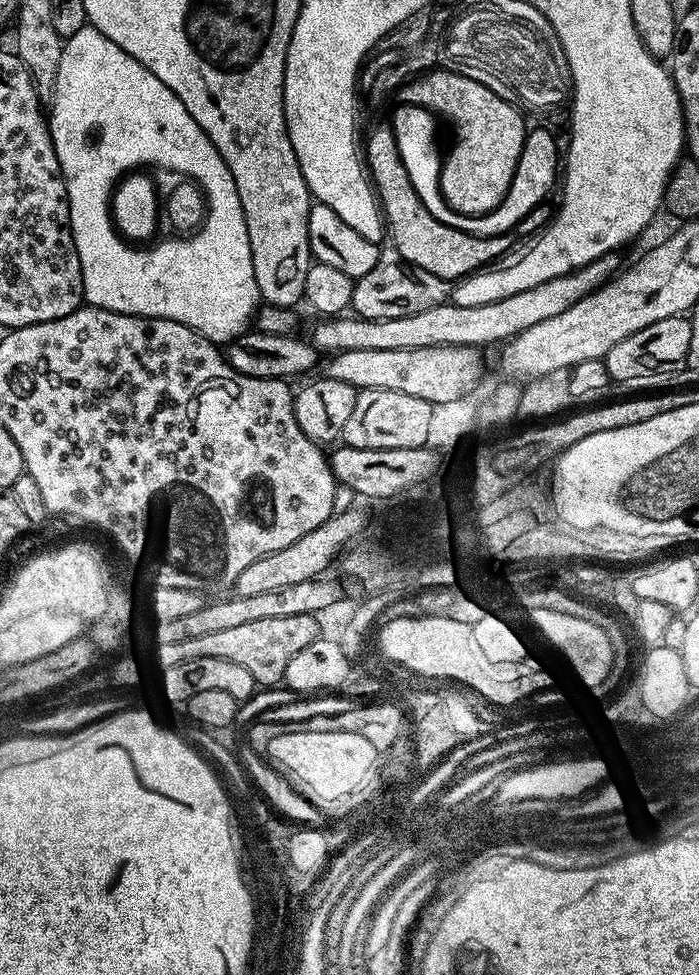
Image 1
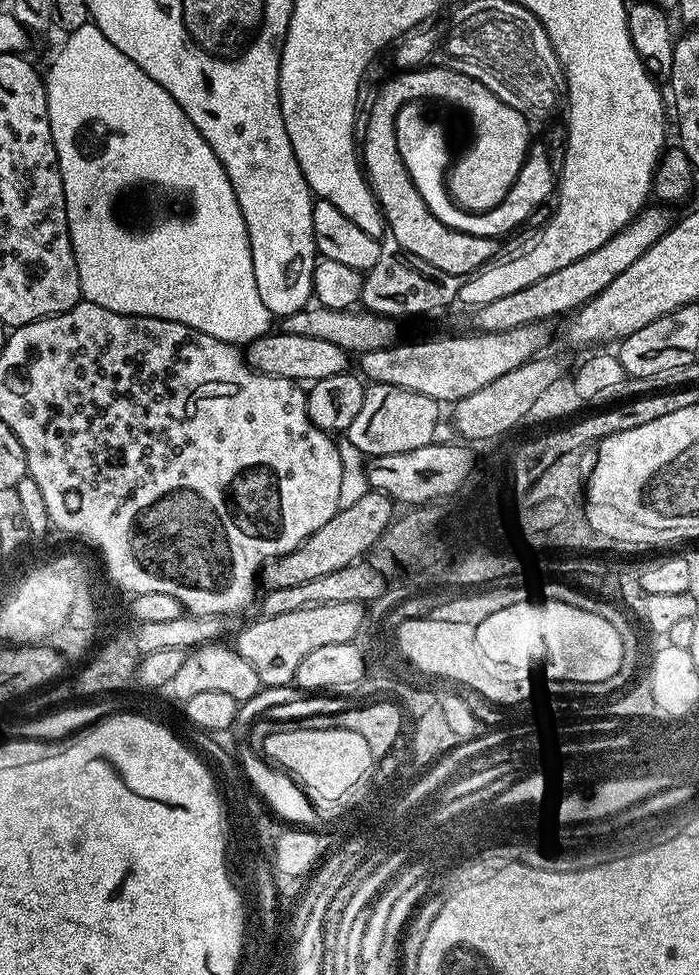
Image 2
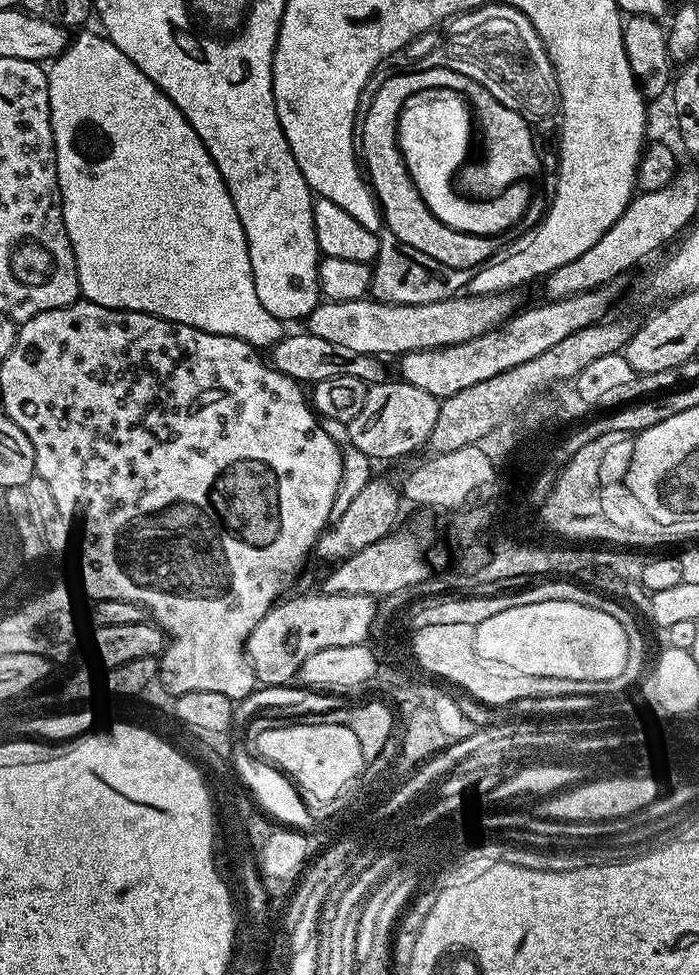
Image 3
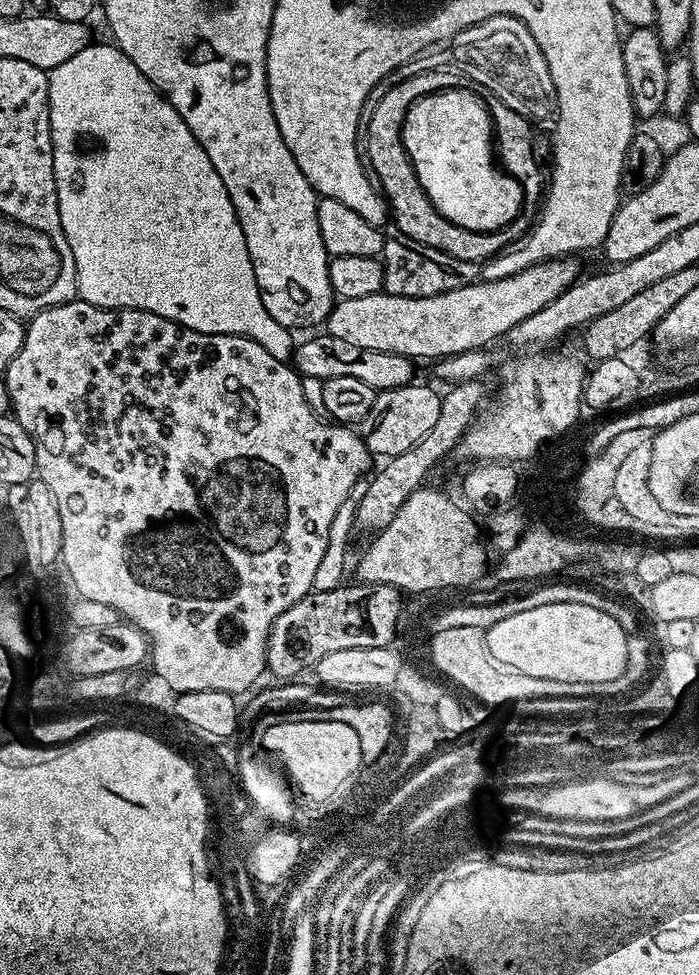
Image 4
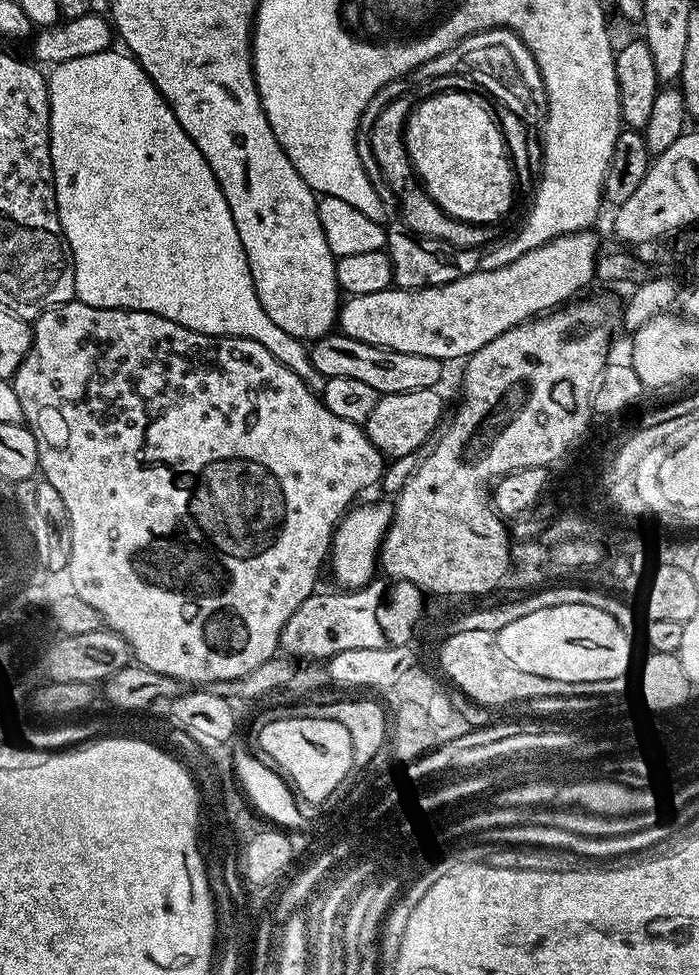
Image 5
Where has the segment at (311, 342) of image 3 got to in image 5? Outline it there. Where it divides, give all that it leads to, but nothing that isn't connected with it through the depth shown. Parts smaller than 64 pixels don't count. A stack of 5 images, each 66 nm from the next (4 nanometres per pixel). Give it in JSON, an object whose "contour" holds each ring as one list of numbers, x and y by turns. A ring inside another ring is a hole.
{"contour":[[343,334,321,336,311,348,312,368,321,372,321,377,358,378,358,382,366,382,366,386,374,386,376,392,386,396,436,388,444,376,445,365,438,358,426,358,426,354,402,354,398,350,358,342]]}

